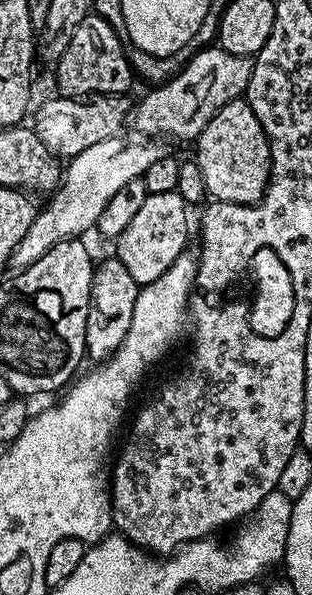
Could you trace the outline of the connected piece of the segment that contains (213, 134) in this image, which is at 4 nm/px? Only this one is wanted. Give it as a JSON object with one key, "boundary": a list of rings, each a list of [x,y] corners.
{"boundary":[[[246,97],[233,100],[225,104],[225,108],[218,110],[209,120],[209,124],[205,124],[194,146],[193,161],[201,168],[201,176],[205,176],[205,188],[214,201],[252,206],[254,202],[263,199],[267,181],[271,179],[271,149],[261,128],[261,120],[257,120]]]}

